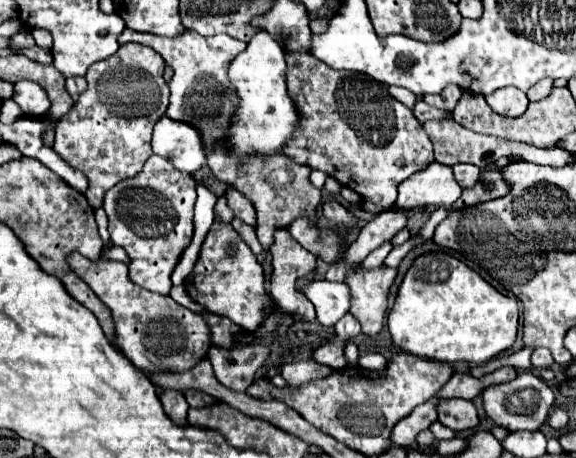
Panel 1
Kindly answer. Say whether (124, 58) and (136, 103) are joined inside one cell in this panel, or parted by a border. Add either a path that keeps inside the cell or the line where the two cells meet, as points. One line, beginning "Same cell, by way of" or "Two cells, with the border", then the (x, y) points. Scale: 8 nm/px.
Same cell, by way of (129, 81)

